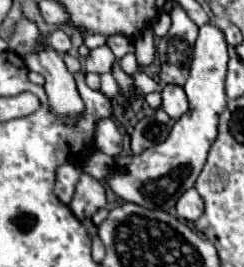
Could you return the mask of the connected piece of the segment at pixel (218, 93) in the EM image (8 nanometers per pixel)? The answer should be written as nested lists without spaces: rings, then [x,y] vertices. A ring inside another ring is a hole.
[[[204,24],[194,44],[190,78],[184,84],[184,92],[190,100],[190,110],[176,120],[168,138],[162,144],[144,150],[140,156],[110,158],[100,150],[94,150],[86,158],[82,168],[100,182],[106,180],[114,190],[114,194],[120,196],[124,202],[132,202],[148,210],[164,210],[164,212],[172,210],[178,198],[184,194],[182,190],[190,190],[196,184],[196,178],[206,162],[208,150],[216,140],[218,114],[226,106],[226,94],[224,94],[226,64],[228,64],[228,50],[222,30],[218,30],[212,24]]]

